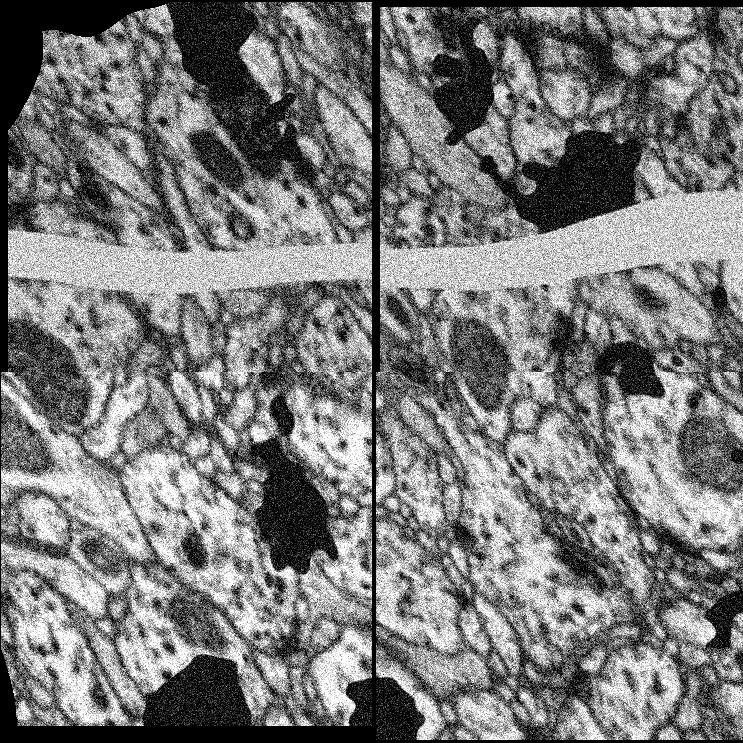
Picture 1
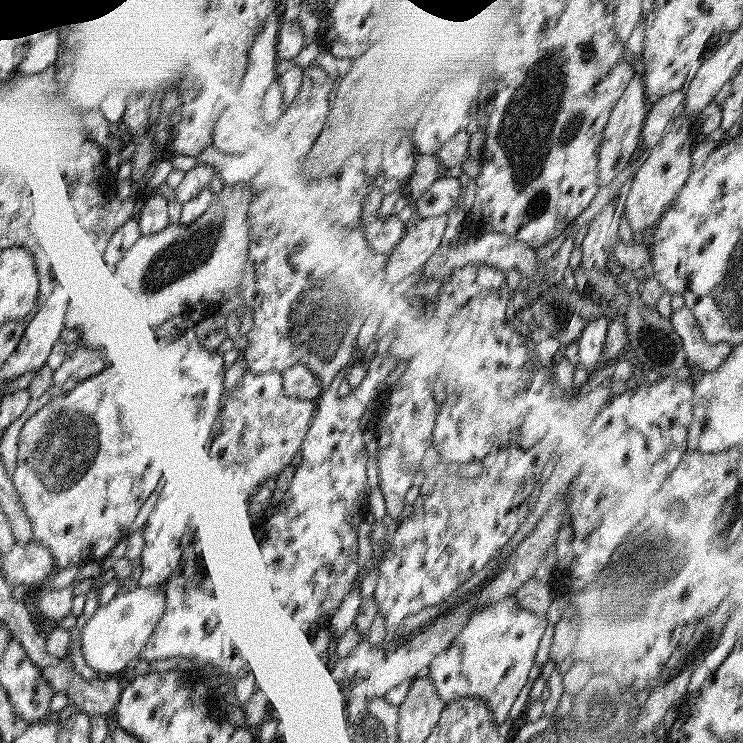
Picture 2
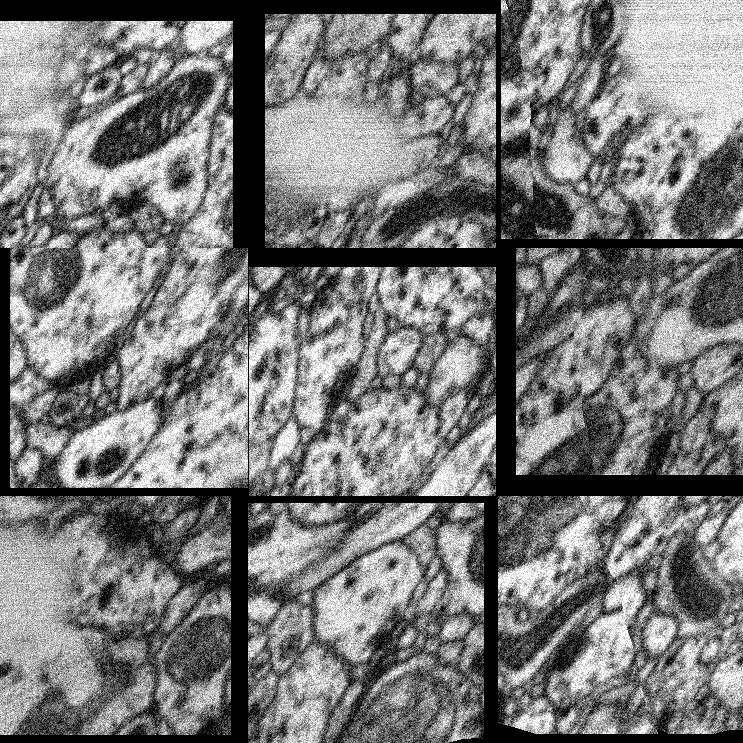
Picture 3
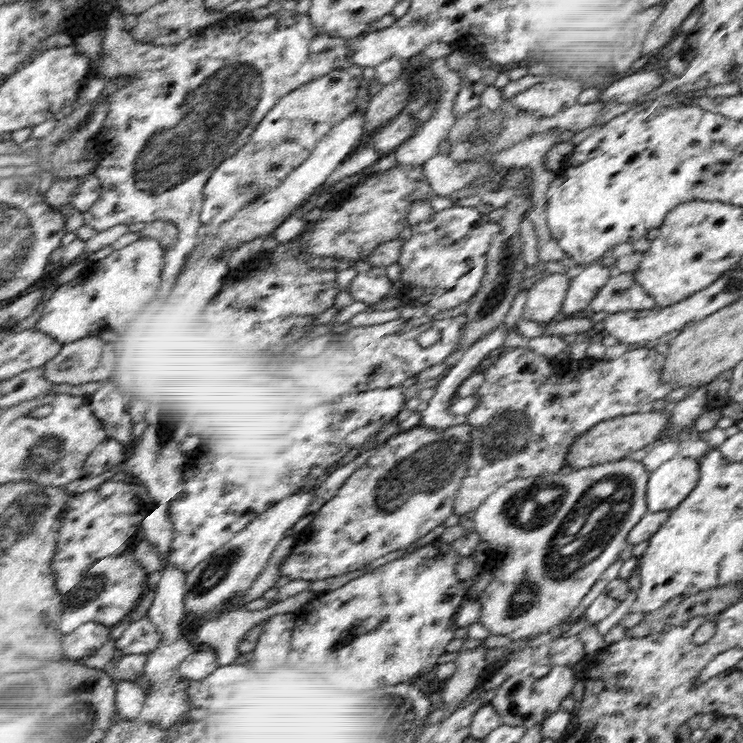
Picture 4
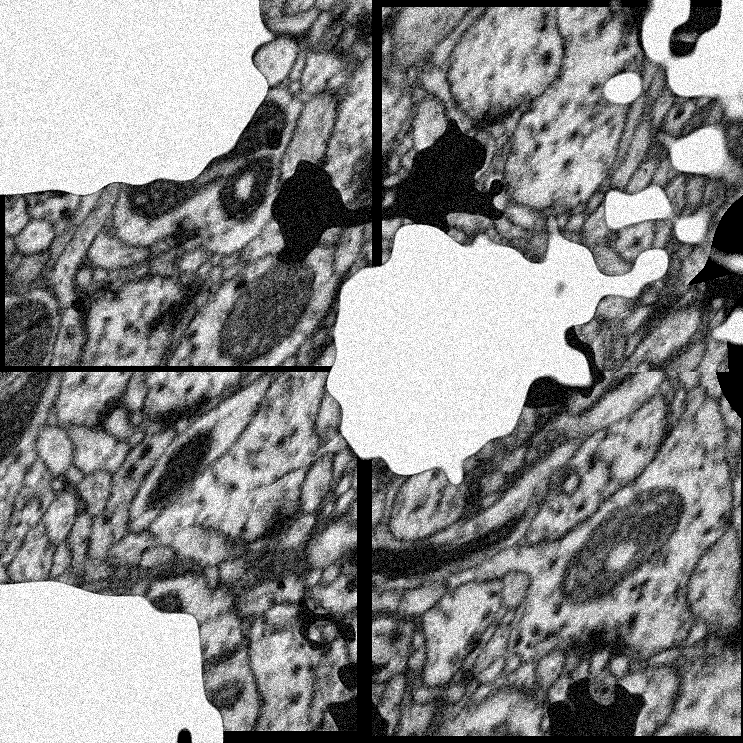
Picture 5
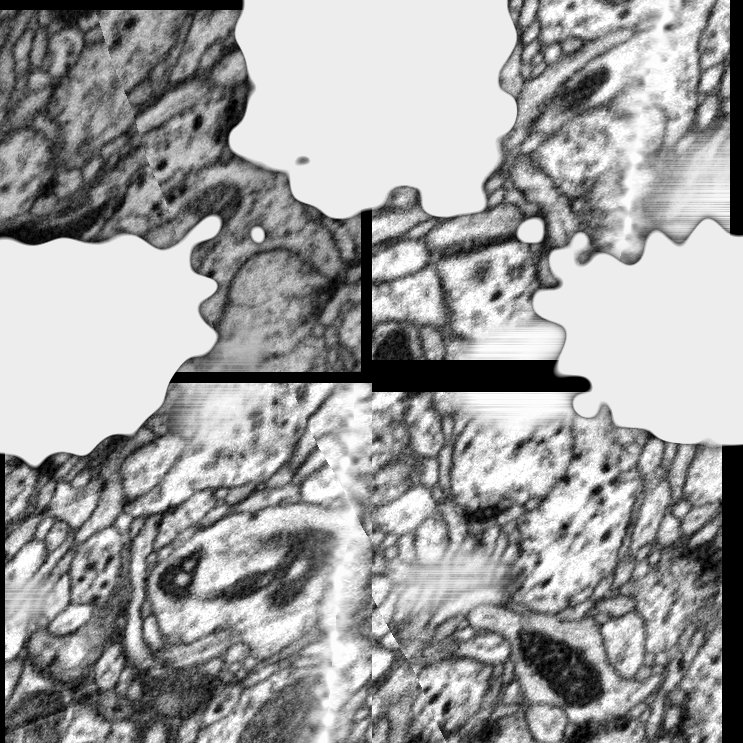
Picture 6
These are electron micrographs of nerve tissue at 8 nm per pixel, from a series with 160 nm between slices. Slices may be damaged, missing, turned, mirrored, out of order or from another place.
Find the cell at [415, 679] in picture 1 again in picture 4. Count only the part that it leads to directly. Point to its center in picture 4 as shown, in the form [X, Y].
[107, 294]

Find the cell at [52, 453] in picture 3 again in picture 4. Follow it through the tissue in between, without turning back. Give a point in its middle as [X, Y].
[222, 634]

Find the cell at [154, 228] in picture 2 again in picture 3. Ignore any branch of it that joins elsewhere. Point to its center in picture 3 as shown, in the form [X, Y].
[101, 87]

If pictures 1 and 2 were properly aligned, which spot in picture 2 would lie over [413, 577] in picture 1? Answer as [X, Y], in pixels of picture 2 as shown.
[419, 555]

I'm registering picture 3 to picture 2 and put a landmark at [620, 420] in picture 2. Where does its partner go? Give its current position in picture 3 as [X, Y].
[563, 355]

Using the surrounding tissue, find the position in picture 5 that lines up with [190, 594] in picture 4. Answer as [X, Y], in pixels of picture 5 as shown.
[119, 531]

